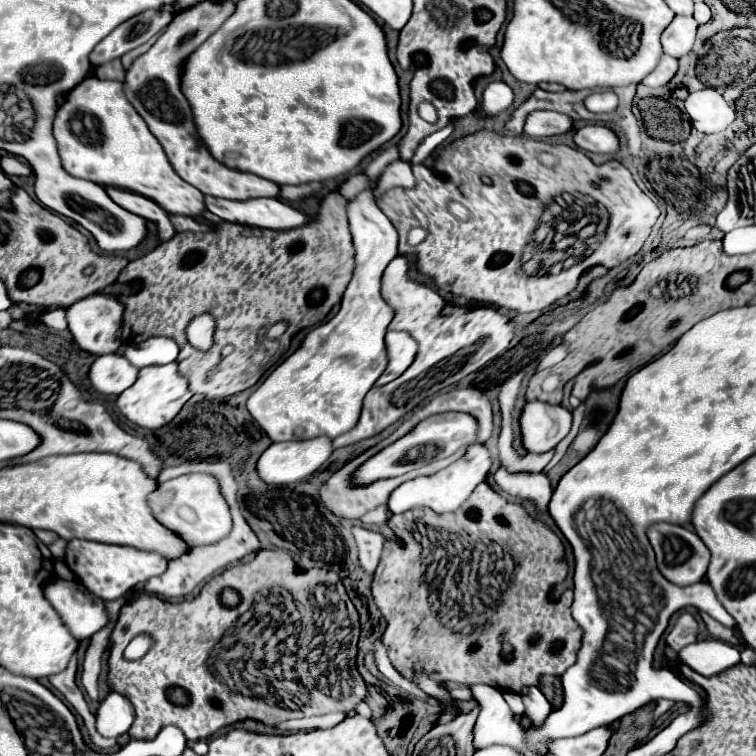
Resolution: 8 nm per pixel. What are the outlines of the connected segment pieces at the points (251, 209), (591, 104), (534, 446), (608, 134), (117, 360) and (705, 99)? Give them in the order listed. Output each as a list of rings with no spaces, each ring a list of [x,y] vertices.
[[[214,196],[204,198],[206,210],[216,214],[226,222],[270,228],[270,230],[288,230],[304,226],[310,218],[280,200],[274,198],[254,198],[254,200],[220,200]]]
[[[596,92],[584,100],[590,112],[612,112],[618,106],[618,96],[614,92]]]
[[[526,402],[522,418],[524,446],[530,452],[552,450],[572,426],[572,414],[562,406],[550,406],[544,402]]]
[[[588,124],[578,128],[574,134],[574,142],[582,150],[598,154],[616,154],[620,150],[618,136],[602,124]]]
[[[118,354],[98,356],[90,366],[90,382],[102,394],[122,394],[136,378],[138,368]]]
[[[714,88],[692,92],[686,98],[686,112],[692,126],[702,134],[724,132],[736,118],[734,108],[730,108],[722,94],[718,94]]]

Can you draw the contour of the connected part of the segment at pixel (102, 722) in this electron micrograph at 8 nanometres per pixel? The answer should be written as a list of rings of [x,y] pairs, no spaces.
[[[110,692],[98,706],[96,730],[106,738],[118,738],[130,730],[134,716],[132,702],[120,692]]]

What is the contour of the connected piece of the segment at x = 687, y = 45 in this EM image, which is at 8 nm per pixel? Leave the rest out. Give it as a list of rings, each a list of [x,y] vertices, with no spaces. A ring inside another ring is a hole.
[[[676,16],[662,34],[662,48],[674,58],[682,58],[692,50],[698,22],[692,16]]]

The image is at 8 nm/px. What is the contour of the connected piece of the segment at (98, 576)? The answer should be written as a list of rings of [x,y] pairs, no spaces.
[[[78,538],[68,542],[64,562],[76,574],[82,586],[88,588],[92,594],[100,596],[102,600],[118,600],[128,588],[144,584],[152,576],[162,574],[168,566],[168,562],[160,554],[150,554],[128,546],[112,546],[112,544],[92,542],[92,540],[78,540]]]

